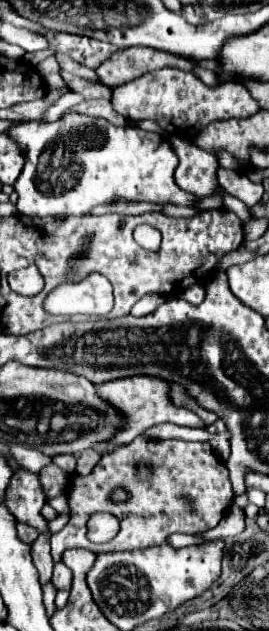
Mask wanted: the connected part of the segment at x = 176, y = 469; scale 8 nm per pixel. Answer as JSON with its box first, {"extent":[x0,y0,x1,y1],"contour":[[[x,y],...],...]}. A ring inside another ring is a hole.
{"extent":[51,436,233,560],"contour":[[[145,436],[135,438],[131,444],[117,448],[99,460],[89,476],[71,476],[69,504],[71,520],[61,532],[53,534],[51,556],[61,560],[61,554],[69,548],[85,548],[91,552],[117,552],[151,548],[165,544],[171,534],[203,534],[219,524],[225,510],[231,506],[233,490],[229,482],[229,470],[223,460],[217,460],[213,448],[203,442],[185,440],[147,440]],[[147,462],[149,478],[137,478],[137,464]],[[115,488],[125,488],[131,500],[125,504],[115,504],[111,492]],[[183,496],[189,496],[193,504],[185,504]],[[93,512],[111,512],[121,522],[121,532],[107,544],[93,544],[87,538],[87,520]]]}

